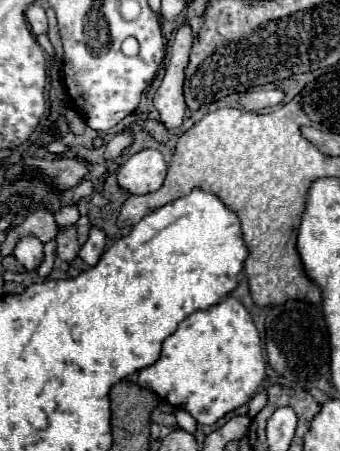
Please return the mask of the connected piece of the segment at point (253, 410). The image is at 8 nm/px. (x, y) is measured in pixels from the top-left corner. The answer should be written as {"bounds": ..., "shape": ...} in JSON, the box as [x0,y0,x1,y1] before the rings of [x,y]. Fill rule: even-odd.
{"bounds":[248,390,268,418],"shape":[[[260,390],[260,392],[250,400],[250,404],[248,404],[248,414],[254,418],[254,416],[266,406],[266,402],[268,402],[268,392],[266,392],[266,390]]]}

